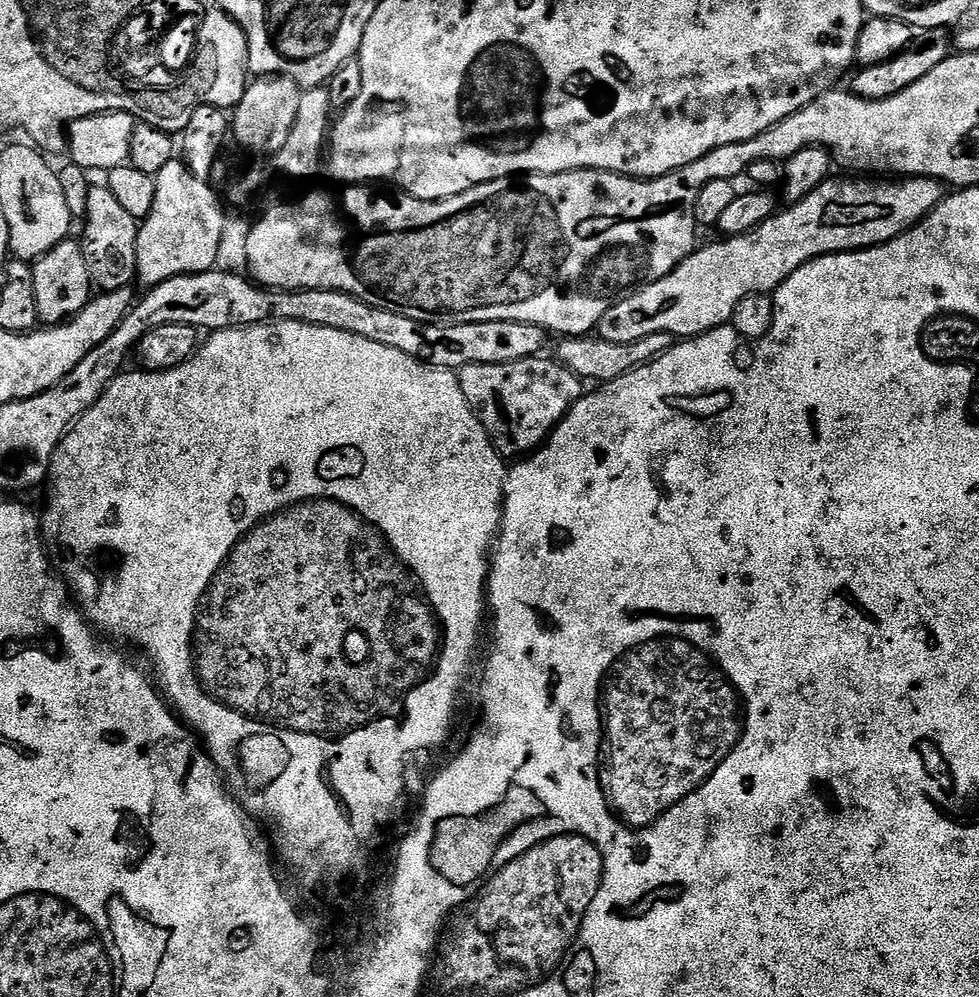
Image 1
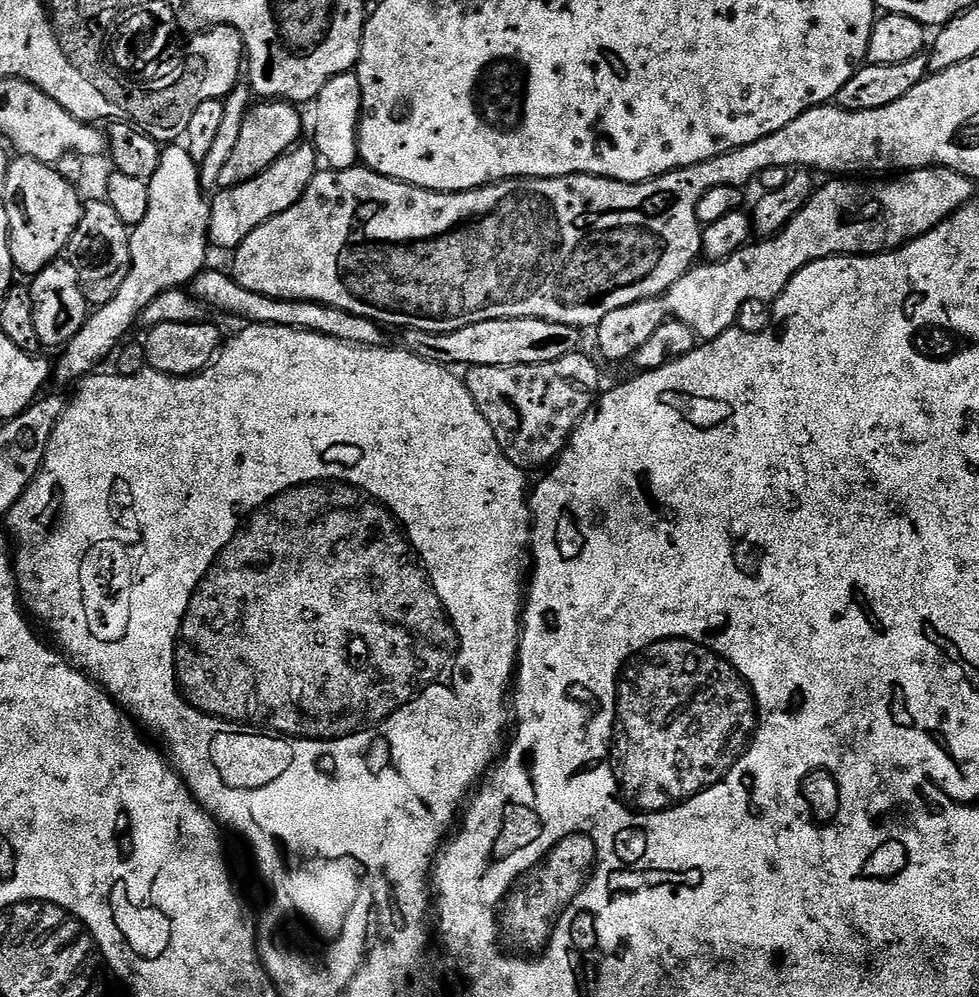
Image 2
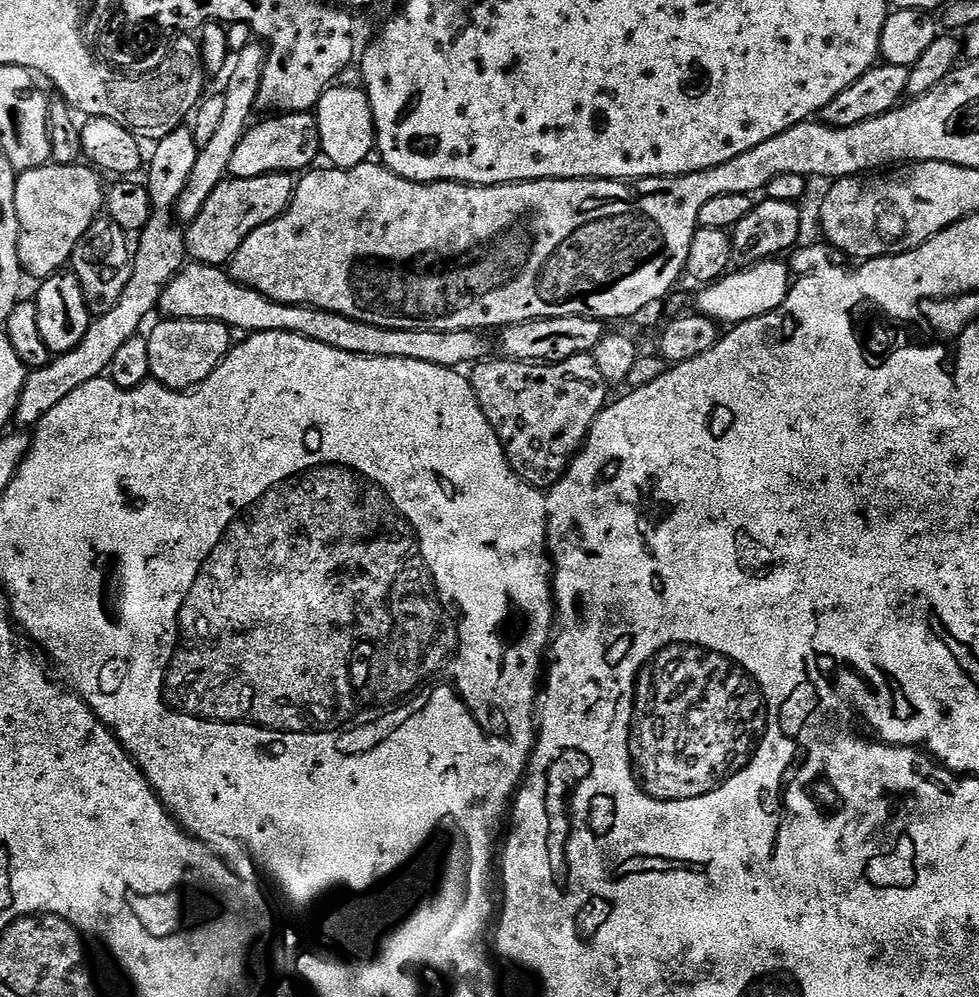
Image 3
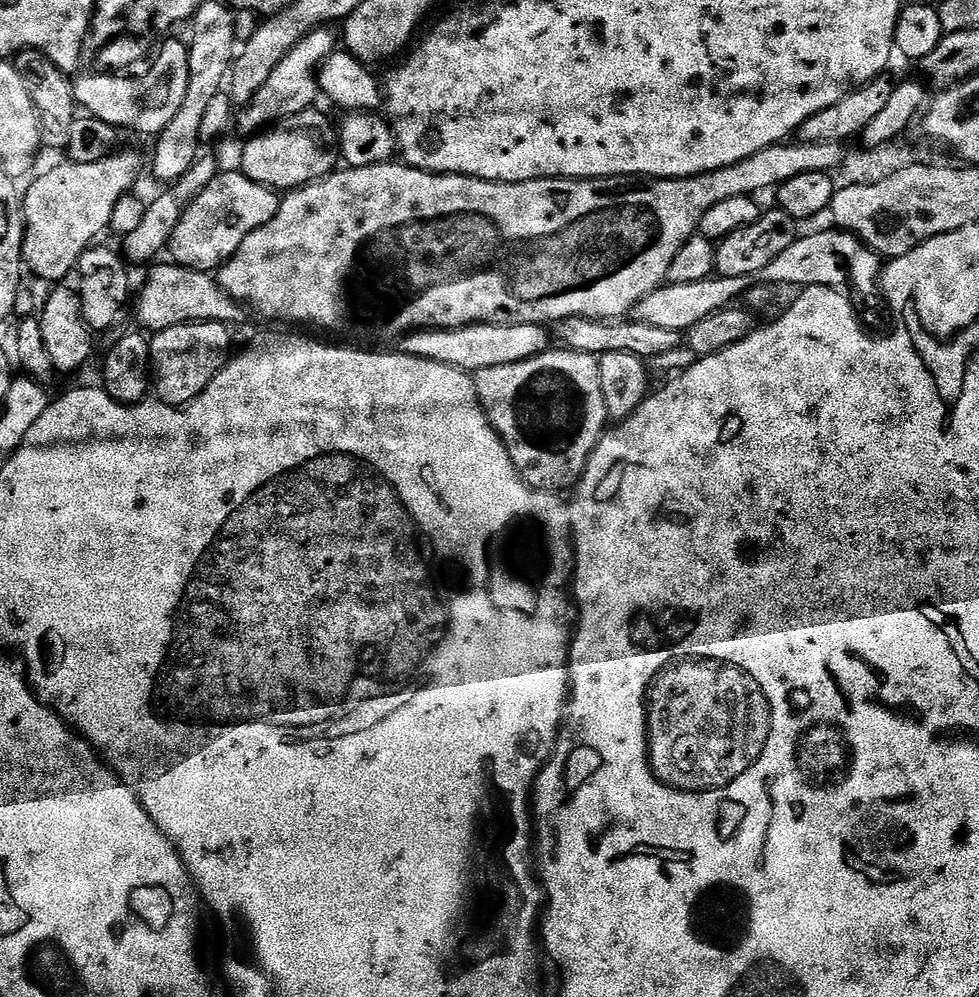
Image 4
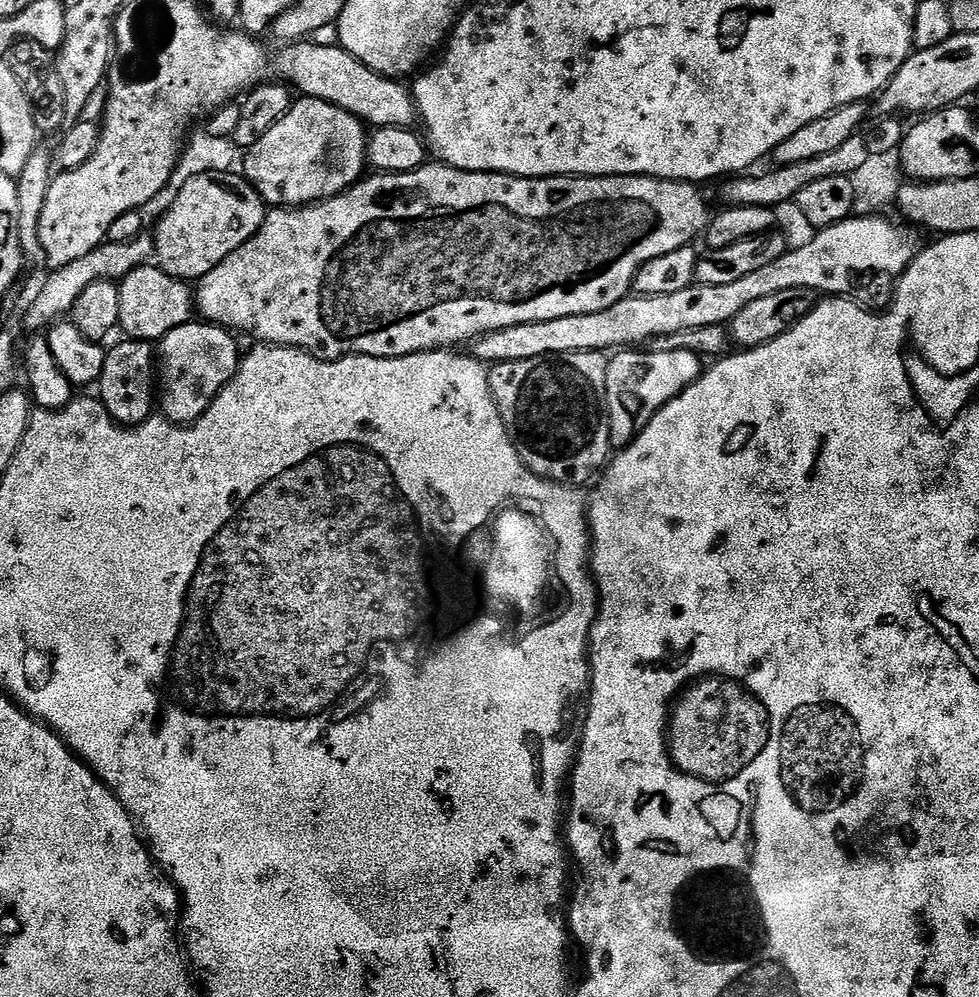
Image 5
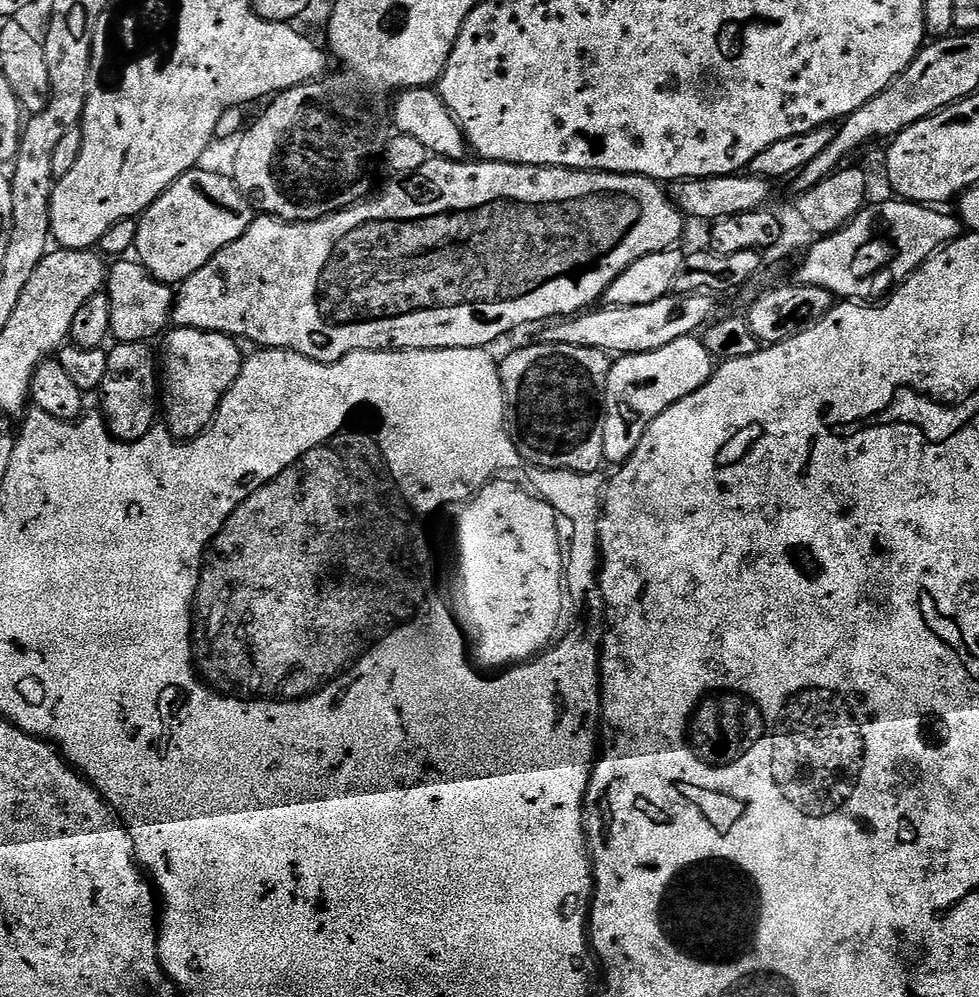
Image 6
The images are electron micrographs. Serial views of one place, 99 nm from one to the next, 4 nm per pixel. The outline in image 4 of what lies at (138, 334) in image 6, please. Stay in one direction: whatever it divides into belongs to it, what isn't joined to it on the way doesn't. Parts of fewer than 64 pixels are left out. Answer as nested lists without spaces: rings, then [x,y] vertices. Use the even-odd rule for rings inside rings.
[[[175,262],[167,263],[157,263],[152,266],[157,268],[147,269],[148,277],[140,288],[140,301],[136,304],[136,316],[140,319],[141,329],[149,328],[144,330],[155,334],[170,326],[198,322],[235,326],[243,318],[245,309],[230,294],[226,294],[226,290],[222,290],[219,279],[213,273],[183,268]]]

